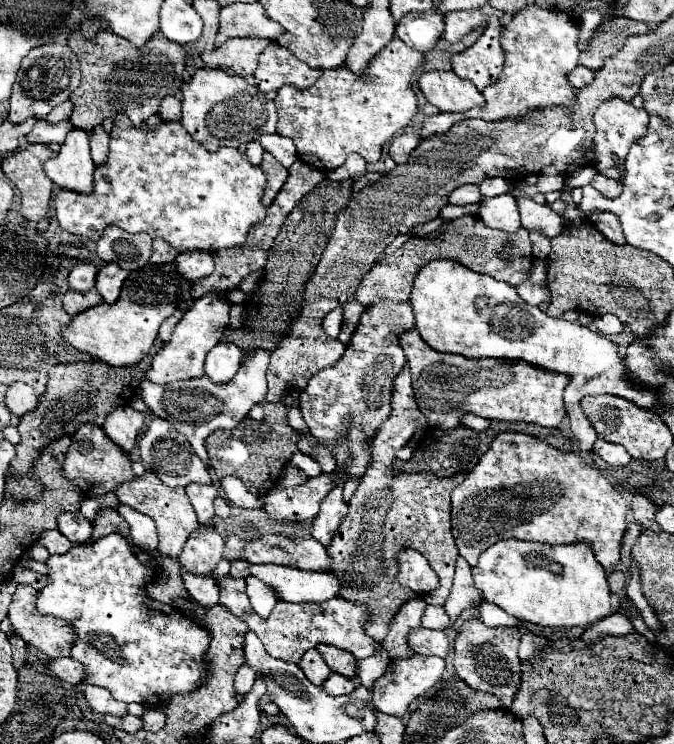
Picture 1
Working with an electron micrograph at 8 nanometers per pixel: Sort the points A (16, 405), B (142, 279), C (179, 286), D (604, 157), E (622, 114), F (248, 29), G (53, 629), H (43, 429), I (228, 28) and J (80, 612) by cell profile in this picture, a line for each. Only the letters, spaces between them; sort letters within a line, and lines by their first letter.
A
B C
D E
F I
G
H
J

